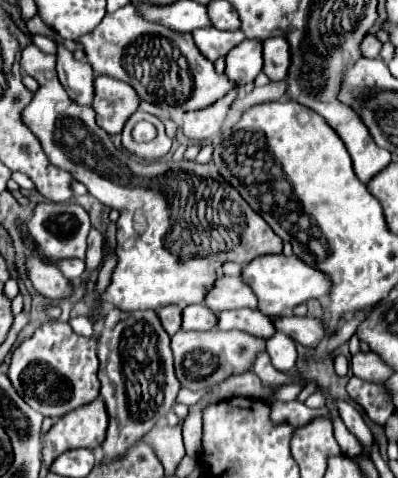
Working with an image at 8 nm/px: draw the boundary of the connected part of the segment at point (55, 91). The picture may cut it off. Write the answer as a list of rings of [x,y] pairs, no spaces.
[[[33,43],[29,47],[23,49],[21,53],[21,67],[27,75],[31,75],[37,83],[39,83],[39,89],[35,91],[31,103],[21,111],[21,121],[31,129],[31,133],[41,141],[41,147],[47,155],[47,159],[55,165],[55,167],[61,167],[65,171],[69,171],[77,181],[85,183],[89,193],[93,197],[97,197],[103,205],[107,207],[113,207],[113,209],[119,209],[121,217],[117,221],[117,257],[119,257],[119,263],[113,271],[113,283],[109,285],[109,291],[105,291],[105,299],[101,299],[103,303],[109,303],[109,305],[115,305],[119,307],[121,311],[137,311],[137,309],[161,309],[165,305],[173,305],[173,303],[185,303],[185,305],[191,305],[191,303],[203,303],[205,301],[205,295],[209,291],[209,287],[213,287],[215,279],[217,279],[217,271],[221,269],[221,265],[225,261],[235,261],[235,263],[243,263],[247,265],[251,259],[259,257],[259,255],[267,255],[267,253],[281,253],[283,251],[283,241],[273,233],[273,229],[269,229],[269,225],[261,219],[261,215],[257,215],[247,203],[245,199],[239,195],[239,191],[229,183],[225,181],[225,177],[215,169],[213,163],[207,163],[207,165],[201,165],[197,161],[169,161],[169,159],[159,159],[159,161],[151,161],[151,163],[143,163],[143,161],[137,161],[133,159],[129,153],[123,153],[121,149],[117,149],[113,143],[111,143],[111,137],[105,135],[105,131],[101,131],[101,127],[97,127],[95,123],[95,115],[93,115],[93,109],[91,107],[77,107],[77,103],[73,103],[67,95],[65,95],[65,89],[61,87],[59,79],[57,79],[57,71],[55,71],[55,55],[47,55],[43,51],[39,51]]]

